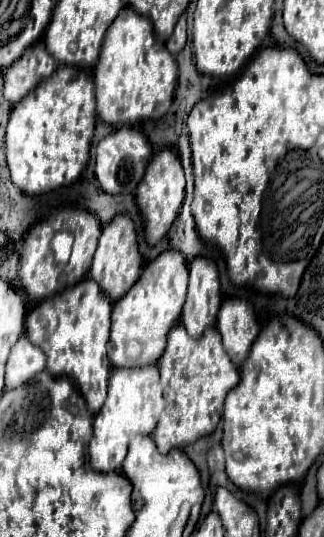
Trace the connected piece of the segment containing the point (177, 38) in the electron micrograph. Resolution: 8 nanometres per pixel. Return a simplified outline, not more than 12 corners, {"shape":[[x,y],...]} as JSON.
{"shape":[[181,16],[175,32],[165,42],[171,54],[179,54],[187,42],[185,16]]}

